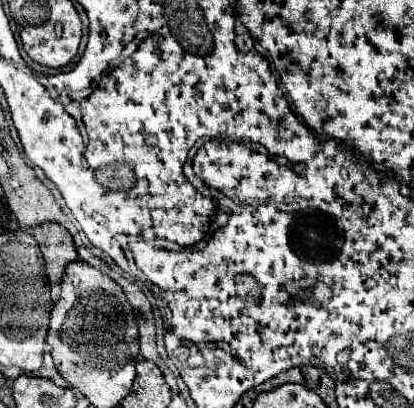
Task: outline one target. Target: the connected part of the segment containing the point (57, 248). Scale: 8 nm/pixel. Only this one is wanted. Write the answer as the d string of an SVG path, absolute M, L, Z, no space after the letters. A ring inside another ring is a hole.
M46 221L32 227L32 235L40 245L42 257L46 261L46 277L52 289L52 301L56 301L60 297L60 277L66 263L78 259L72 235L60 223L54 221Z

